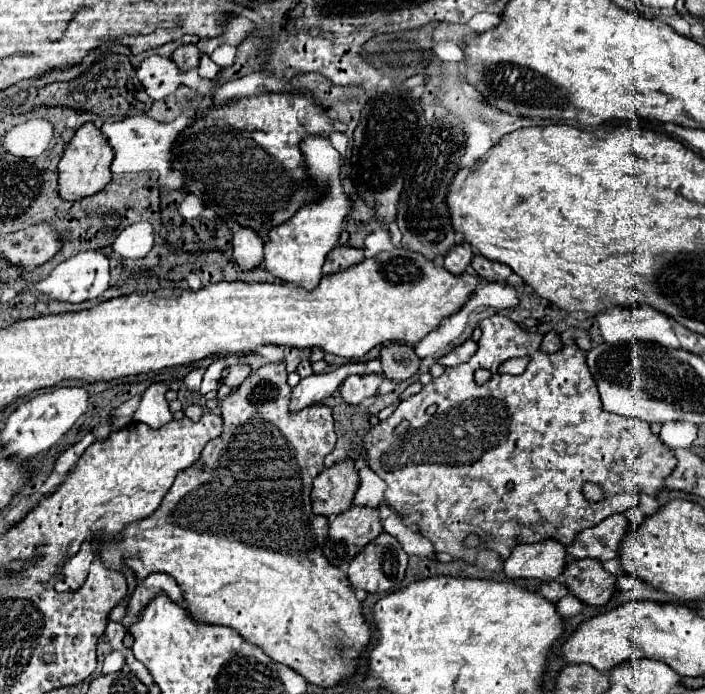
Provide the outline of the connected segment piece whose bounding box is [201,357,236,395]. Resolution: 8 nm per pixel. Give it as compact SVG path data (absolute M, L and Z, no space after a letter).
M232 357L219 359L213 362L205 371L201 383L206 383L206 384L204 385L205 387L202 387L201 393L204 395L205 389L206 389L206 394L211 391L217 391L221 386L221 380L222 380L221 373L223 369L228 368L234 362L236 362L236 359Z

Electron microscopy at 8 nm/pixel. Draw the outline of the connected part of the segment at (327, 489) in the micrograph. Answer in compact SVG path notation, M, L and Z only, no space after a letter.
M351 458L325 468L313 482L313 510L317 514L341 514L353 504L359 488L359 472Z

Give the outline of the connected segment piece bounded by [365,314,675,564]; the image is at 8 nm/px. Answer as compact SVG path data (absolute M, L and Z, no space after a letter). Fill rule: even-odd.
M495 314L495 316L491 316L487 320L481 320L479 326L481 326L481 332L483 332L483 336L479 340L479 348L477 348L477 352L465 364L447 368L443 372L443 376L433 378L433 382L427 384L427 386L423 386L423 390L419 394L415 394L415 396L411 396L407 400L401 400L401 404L395 408L395 412L387 420L383 420L377 426L373 426L367 432L367 436L365 436L367 462L369 462L369 468L387 482L387 492L385 492L387 502L391 506L395 506L397 510L409 510L411 508L411 510L421 512L423 518L419 520L419 530L421 530L421 534L425 538L429 538L433 542L435 552L447 552L447 554L453 554L453 558L463 558L465 562L473 564L477 548L473 548L473 550L465 550L463 548L463 540L471 532L475 532L475 534L481 536L481 546L495 550L501 558L509 558L507 548L511 550L519 542L541 542L545 538L555 538L561 544L571 544L573 538L575 538L575 534L579 530L589 528L593 524L599 524L603 518L607 518L611 514L625 512L627 508L635 508L639 504L639 496L637 496L635 488L641 488L649 496L657 494L657 490L663 486L663 478L669 476L671 470L675 468L675 456L673 456L673 452L667 446L663 446L657 436L651 434L647 422L637 420L637 418L629 418L629 416L619 416L619 414L603 412L595 380L589 374L589 368L585 364L585 352L581 348L577 348L577 346L565 346L563 350L559 350L555 354L545 354L545 352L539 350L539 344L543 340L541 334L527 332L519 324L515 324L513 320L509 320L509 318L501 316L501 314ZM519 356L527 356L529 358L529 366L527 366L527 370L523 374L511 376L511 374L501 374L499 372L499 364L501 362L505 362L509 358L519 358ZM479 368L487 368L491 372L491 380L487 384L483 384L483 386L477 386L475 380L473 380L473 374ZM403 420L409 422L409 432L405 434L403 442L401 442L401 440L395 440L393 430ZM587 482L601 486L605 498L599 500L599 502L589 502L585 498L585 494L583 494L583 486Z

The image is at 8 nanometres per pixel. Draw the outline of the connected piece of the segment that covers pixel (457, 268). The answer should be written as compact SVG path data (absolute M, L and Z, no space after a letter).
M457 244L451 248L451 252L445 256L445 268L451 274L463 274L465 268L473 260L473 250L469 244Z

